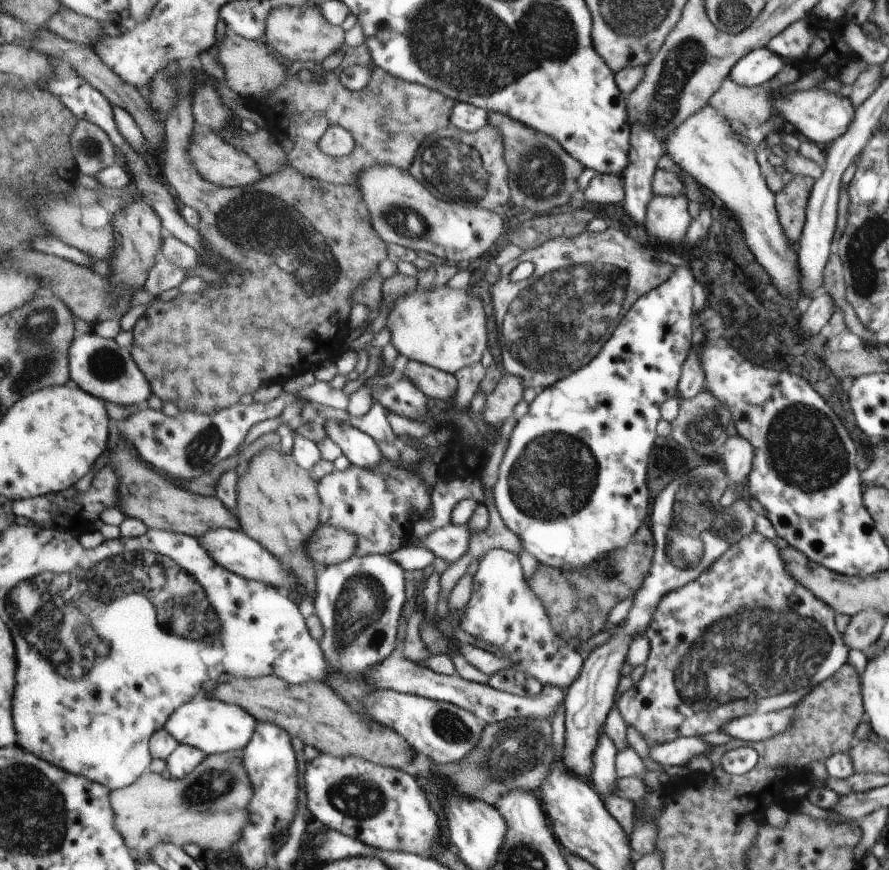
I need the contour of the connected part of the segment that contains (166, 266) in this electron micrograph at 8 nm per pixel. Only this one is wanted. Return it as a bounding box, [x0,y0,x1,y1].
[144,256,187,298]

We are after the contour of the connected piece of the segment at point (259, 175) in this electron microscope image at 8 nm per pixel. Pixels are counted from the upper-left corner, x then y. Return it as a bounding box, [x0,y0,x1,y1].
[188,129,265,187]

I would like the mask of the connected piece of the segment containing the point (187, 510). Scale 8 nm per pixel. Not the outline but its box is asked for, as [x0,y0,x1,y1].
[108,438,242,539]

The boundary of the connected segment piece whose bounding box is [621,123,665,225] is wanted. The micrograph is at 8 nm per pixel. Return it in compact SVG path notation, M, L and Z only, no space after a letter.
M640 123L632 126L629 164L621 179L624 185L623 210L637 224L644 222L646 206L653 196L650 182L656 169L657 160L664 154L663 146Z

